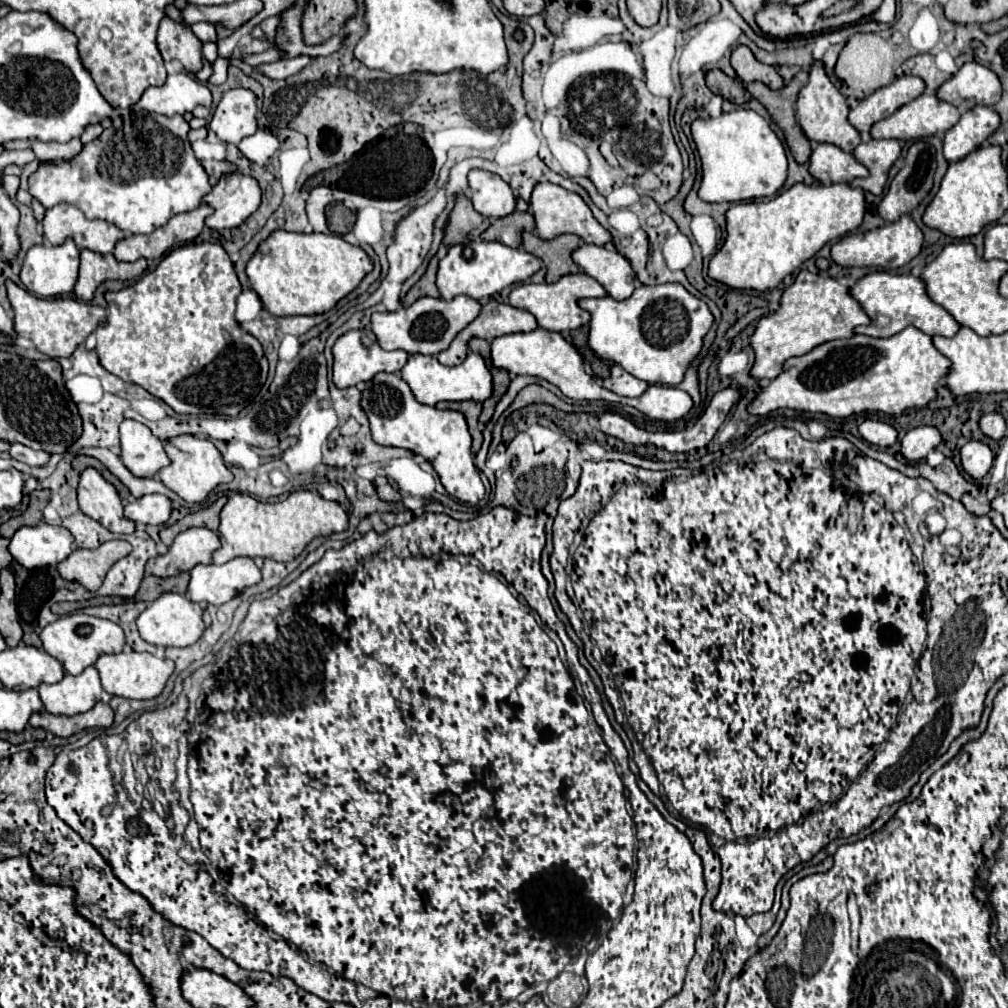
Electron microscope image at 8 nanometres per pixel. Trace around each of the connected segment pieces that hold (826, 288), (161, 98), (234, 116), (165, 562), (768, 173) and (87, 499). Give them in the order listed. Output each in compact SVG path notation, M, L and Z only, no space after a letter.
M800 271L796 281L782 293L780 307L772 315L762 317L756 323L756 329L750 337L756 357L750 375L754 379L774 379L776 375L780 375L786 359L804 355L820 343L852 337L852 329L856 325L868 323L870 317L862 311L858 301L848 295L848 287L844 287L836 279L824 279L816 273Z
M190 73L168 75L166 83L160 87L148 87L140 99L140 107L152 113L162 115L184 115L186 111L194 111L198 105L210 107L212 95L206 83L190 77Z
M248 89L228 91L214 111L208 125L224 143L238 145L244 137L258 131L256 127L256 95Z
M192 527L176 535L166 555L158 555L146 563L146 573L156 577L172 577L190 571L198 563L212 563L212 553L220 547L220 539L210 529Z
M736 109L718 117L694 119L692 139L702 161L698 197L708 203L736 203L774 195L786 181L786 153L768 121L752 109Z
M92 467L80 473L78 503L88 517L96 519L112 533L134 531L134 521L128 521L122 513L122 501L118 497L118 491Z

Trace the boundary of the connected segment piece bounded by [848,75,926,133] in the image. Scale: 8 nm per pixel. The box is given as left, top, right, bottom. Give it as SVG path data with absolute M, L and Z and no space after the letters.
M898 77L894 83L880 87L870 97L858 101L858 105L850 109L848 119L860 133L868 133L876 121L890 117L904 103L910 103L912 99L920 97L924 93L924 87L926 85L920 77Z

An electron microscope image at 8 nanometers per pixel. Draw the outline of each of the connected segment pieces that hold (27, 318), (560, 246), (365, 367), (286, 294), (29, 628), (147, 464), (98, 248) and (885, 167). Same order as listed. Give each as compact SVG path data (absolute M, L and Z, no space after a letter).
M6 279L6 291L14 309L14 331L30 339L38 351L42 351L52 359L70 357L76 351L76 347L82 345L98 325L106 323L106 311L102 307L90 305L86 301L78 301L74 297L40 299L28 293L24 287L18 287L10 279Z
M534 233L522 235L522 249L528 253L540 257L546 265L546 281L554 283L560 277L568 273L578 273L580 267L572 261L572 251L580 245L580 239L576 235L558 235L552 241L542 241Z
M360 329L348 331L342 337L338 337L338 341L332 347L332 353L334 353L334 367L332 367L332 371L334 371L334 385L338 389L352 387L352 385L362 383L362 381L370 381L380 371L396 373L408 361L408 353L406 351L384 351L376 341L372 341L372 345L366 347L362 343L362 337L364 337L364 331L360 331Z
M284 229L272 231L246 265L252 289L258 293L264 309L276 317L326 313L344 295L354 291L370 271L368 255L338 235L292 233Z
M20 565L12 567L16 575L16 601L18 601L18 613L22 621L22 641L26 645L36 648L42 647L38 635L38 615L46 601L58 591L58 589L76 589L76 581L66 581L60 577L56 567L40 567L40 569L24 569Z
M124 419L120 425L122 463L136 477L154 477L170 463L162 441L152 431L134 419Z
M68 203L46 209L42 225L44 235L52 245L60 245L72 237L80 249L90 249L96 253L110 253L114 245L126 237L126 233L114 223L102 219L86 219L80 209Z
M870 139L854 149L854 157L870 171L866 179L854 179L852 187L862 187L872 195L882 195L888 171L900 157L900 143L896 139Z

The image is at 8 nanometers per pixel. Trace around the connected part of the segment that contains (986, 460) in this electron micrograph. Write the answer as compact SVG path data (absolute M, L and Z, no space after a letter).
M982 441L966 443L960 451L960 457L962 457L964 471L970 473L974 479L982 479L990 471L992 459L994 459L990 447Z

